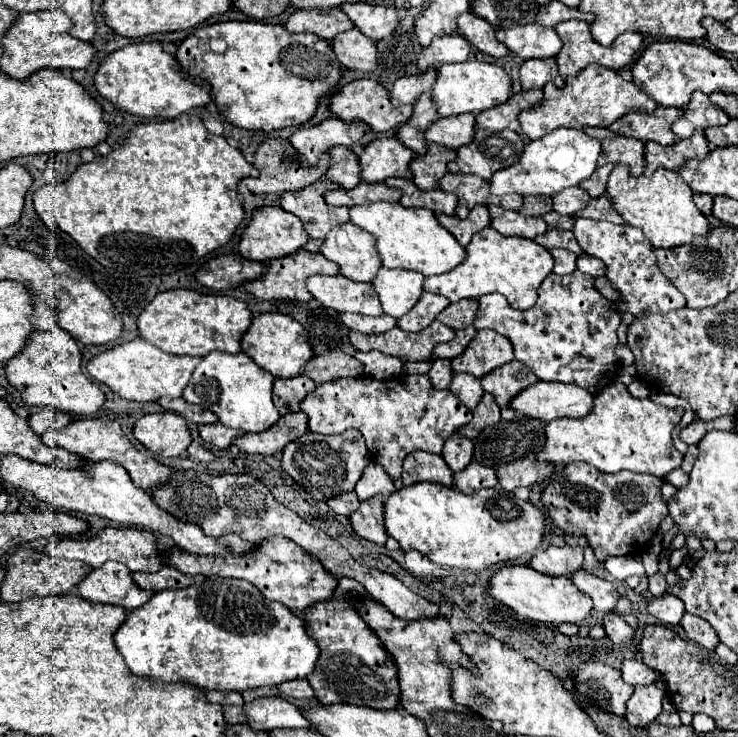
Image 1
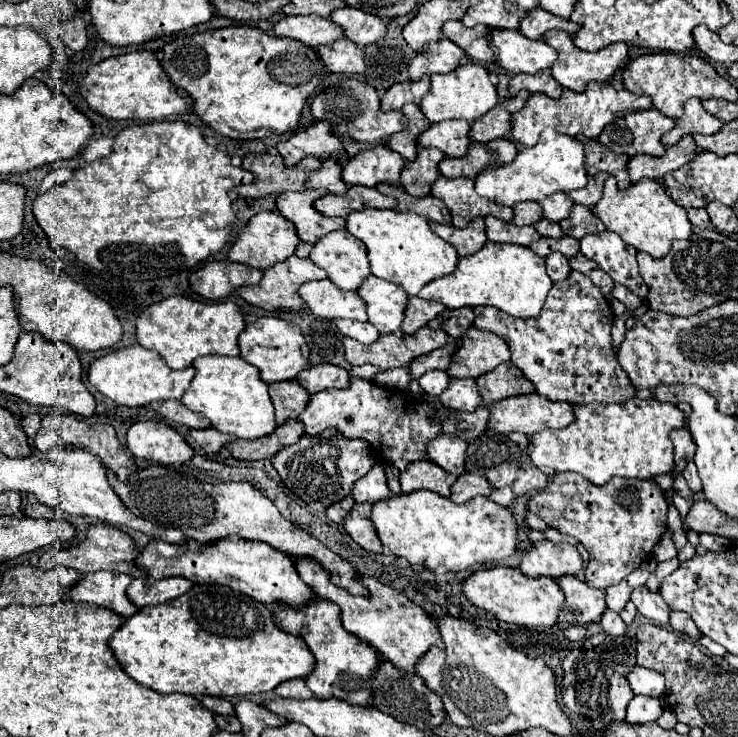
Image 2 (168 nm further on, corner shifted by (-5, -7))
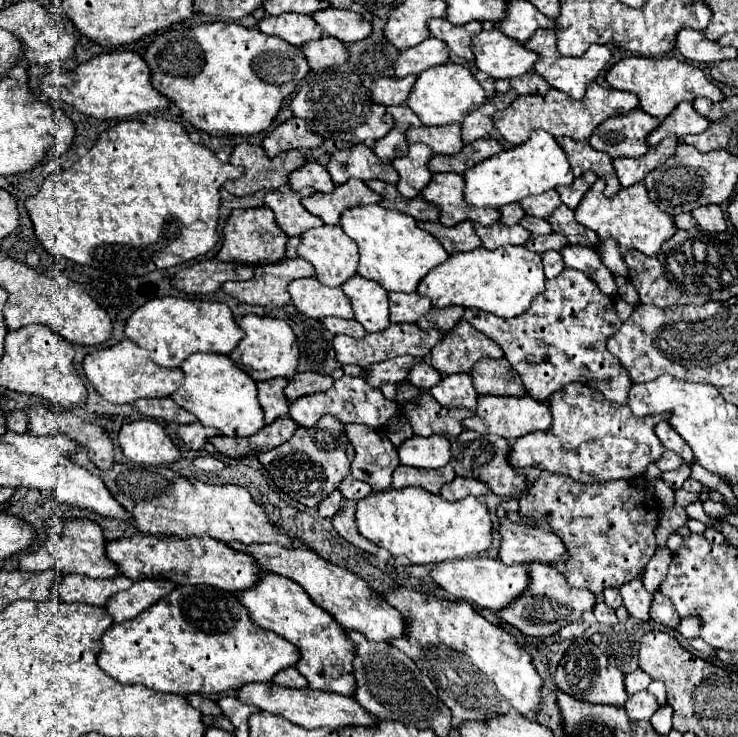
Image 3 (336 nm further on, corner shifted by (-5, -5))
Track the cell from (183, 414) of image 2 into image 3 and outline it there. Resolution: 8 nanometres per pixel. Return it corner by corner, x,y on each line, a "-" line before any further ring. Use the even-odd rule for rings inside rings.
162,397
162,399
140,399
134,405
138,407
138,411
144,417
164,419
164,421
170,421
170,423
196,423
198,421
192,413
188,413
182,407
178,407
170,397

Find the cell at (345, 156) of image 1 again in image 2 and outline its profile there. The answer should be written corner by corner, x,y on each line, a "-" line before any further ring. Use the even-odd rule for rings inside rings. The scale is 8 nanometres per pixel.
330,157
330,159
322,161
318,171
310,173
306,183
312,189
322,189
322,191
332,193
332,195
342,195
344,191
348,191
348,185
342,181
340,173
342,173
342,167
336,163
336,159

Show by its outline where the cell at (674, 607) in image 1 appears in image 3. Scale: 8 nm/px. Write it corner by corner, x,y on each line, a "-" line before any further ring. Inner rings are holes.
634,579
626,585
622,585
620,593
624,599
624,607
630,611
630,615
634,615
636,619
642,619
642,621
650,619
650,605
652,605
654,597
650,591
646,591
642,581

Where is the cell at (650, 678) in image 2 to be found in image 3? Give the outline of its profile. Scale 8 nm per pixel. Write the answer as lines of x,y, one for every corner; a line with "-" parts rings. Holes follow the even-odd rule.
636,669
634,673
626,675
626,691
628,691
628,695
634,695
634,693
638,693
642,689
648,689
648,685
652,681
654,679
648,673
644,673
642,669

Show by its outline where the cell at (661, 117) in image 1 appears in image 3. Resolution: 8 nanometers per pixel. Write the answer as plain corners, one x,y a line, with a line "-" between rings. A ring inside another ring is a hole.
634,109
624,115
608,117
596,127
590,137
590,145
598,151
606,151
610,157
642,157
648,153
648,135
660,125
660,119

